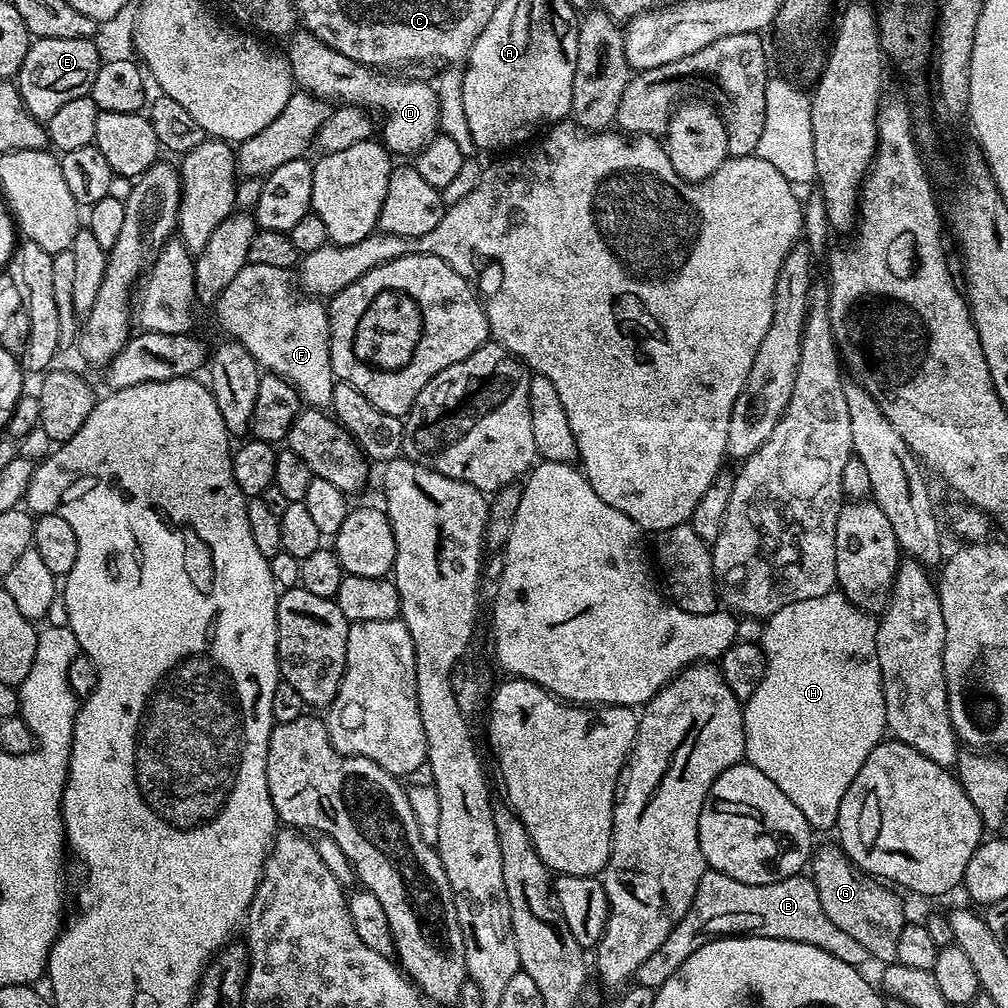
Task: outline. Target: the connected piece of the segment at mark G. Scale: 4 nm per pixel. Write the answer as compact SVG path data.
M836 842L815 849L810 860L810 878L818 890L818 902L822 902L822 910L826 910L826 918L830 918L838 930L846 930L854 942L862 942L873 961L881 960L884 966L897 963L898 938L906 922L899 891L862 871Z

